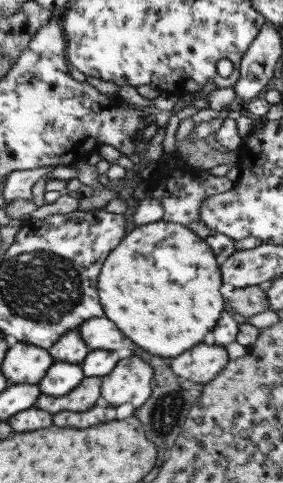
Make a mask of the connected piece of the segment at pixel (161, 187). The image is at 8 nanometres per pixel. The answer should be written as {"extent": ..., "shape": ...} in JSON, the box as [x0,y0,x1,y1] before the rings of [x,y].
{"extent":[142,154,235,259],"shape":[[[164,154],[156,162],[158,169],[152,172],[149,178],[142,181],[146,182],[146,188],[150,190],[149,197],[158,200],[162,206],[161,220],[176,223],[191,230],[209,246],[214,256],[221,256],[222,259],[230,256],[235,251],[234,241],[228,236],[218,235],[214,230],[206,228],[198,218],[198,209],[205,197],[230,190],[235,181],[231,181],[226,175],[213,176],[208,173],[208,170],[195,169],[180,158],[164,161]]]}

